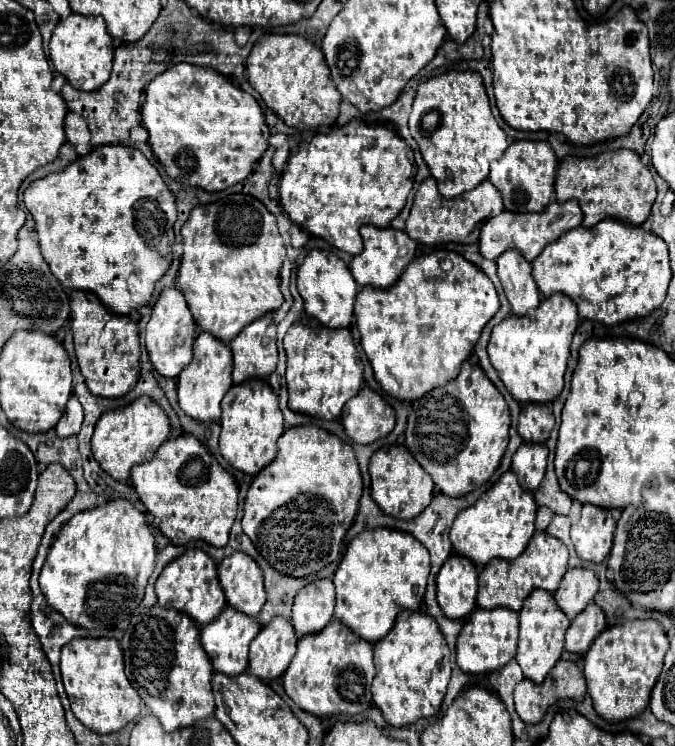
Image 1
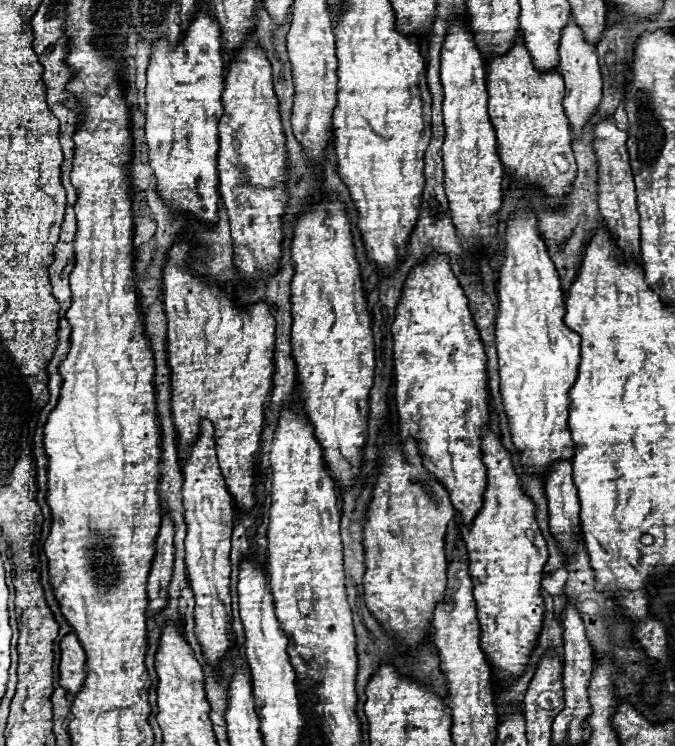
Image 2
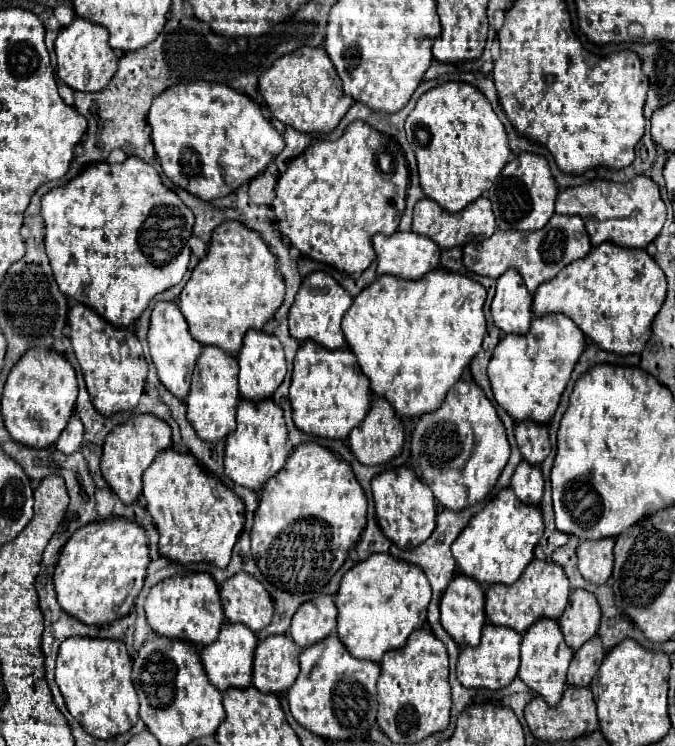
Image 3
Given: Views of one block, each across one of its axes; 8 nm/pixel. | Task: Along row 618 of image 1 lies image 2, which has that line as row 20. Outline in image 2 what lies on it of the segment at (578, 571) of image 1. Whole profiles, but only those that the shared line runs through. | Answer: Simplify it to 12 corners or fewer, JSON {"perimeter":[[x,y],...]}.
{"perimeter":[[570,18],[558,72],[578,136],[602,100],[596,48]]}

